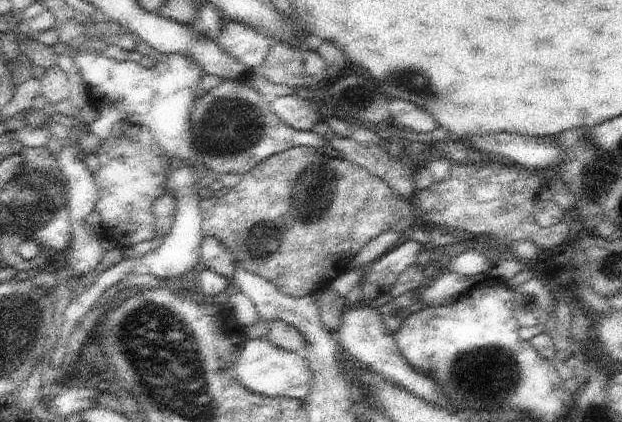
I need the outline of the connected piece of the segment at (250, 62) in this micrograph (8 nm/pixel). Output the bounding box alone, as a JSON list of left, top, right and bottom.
[213,20,272,70]

